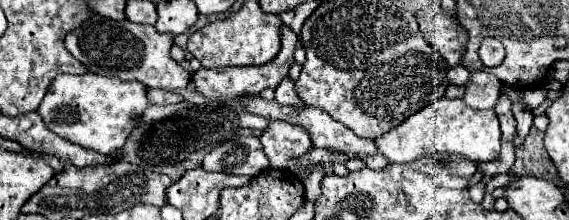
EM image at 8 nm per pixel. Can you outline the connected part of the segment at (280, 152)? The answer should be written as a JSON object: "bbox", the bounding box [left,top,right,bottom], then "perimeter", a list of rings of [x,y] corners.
{"bbox":[261,120,313,170],"perimeter":[[[269,120],[267,130],[261,134],[261,144],[271,168],[279,170],[285,170],[289,160],[313,150],[309,132],[303,126],[285,120]]]}

